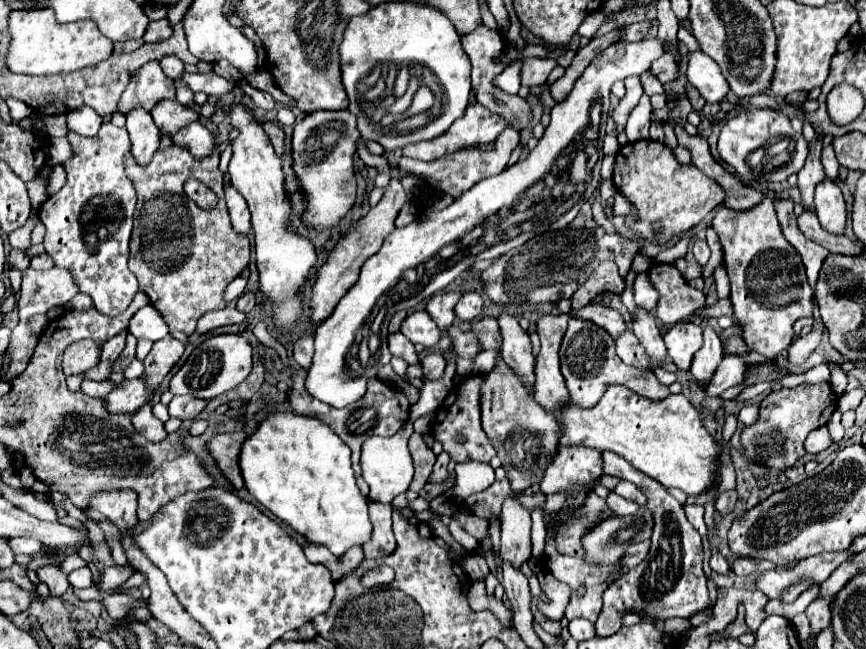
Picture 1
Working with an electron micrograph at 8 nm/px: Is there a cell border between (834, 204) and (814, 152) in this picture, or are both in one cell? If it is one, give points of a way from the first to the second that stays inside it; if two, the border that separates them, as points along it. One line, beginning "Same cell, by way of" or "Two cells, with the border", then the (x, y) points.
Two cells, with the border (816, 212), (816, 209), (814, 208), (815, 189), (817, 188), (817, 185), (821, 183), (821, 181), (824, 181), (828, 178)

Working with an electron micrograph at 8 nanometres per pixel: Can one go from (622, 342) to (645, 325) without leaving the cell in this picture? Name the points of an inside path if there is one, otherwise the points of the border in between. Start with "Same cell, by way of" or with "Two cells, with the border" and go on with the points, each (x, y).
Two cells, with the border (632, 329), (633, 333), (637, 336), (637, 339), (639, 339), (641, 345), (644, 347), (650, 365), (650, 370)

